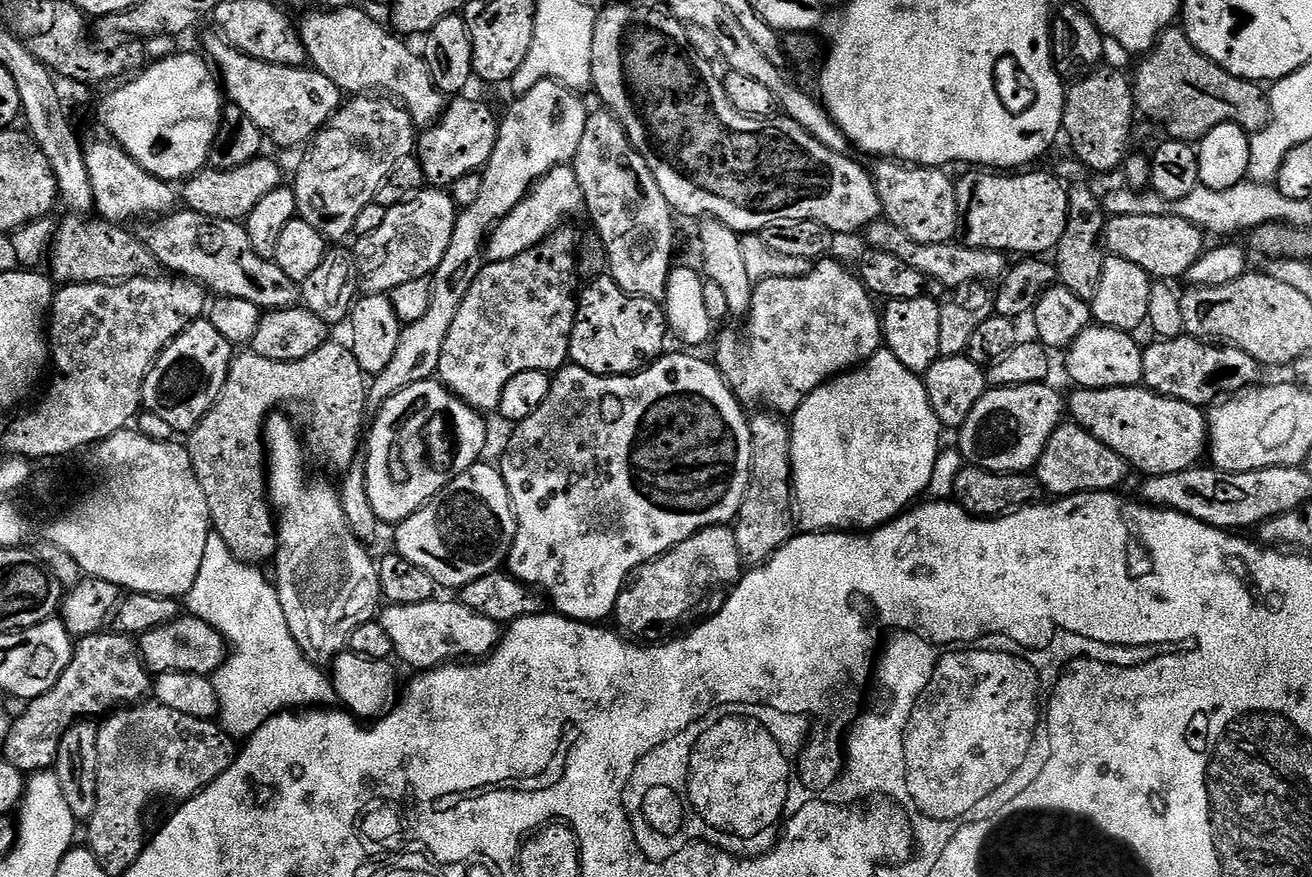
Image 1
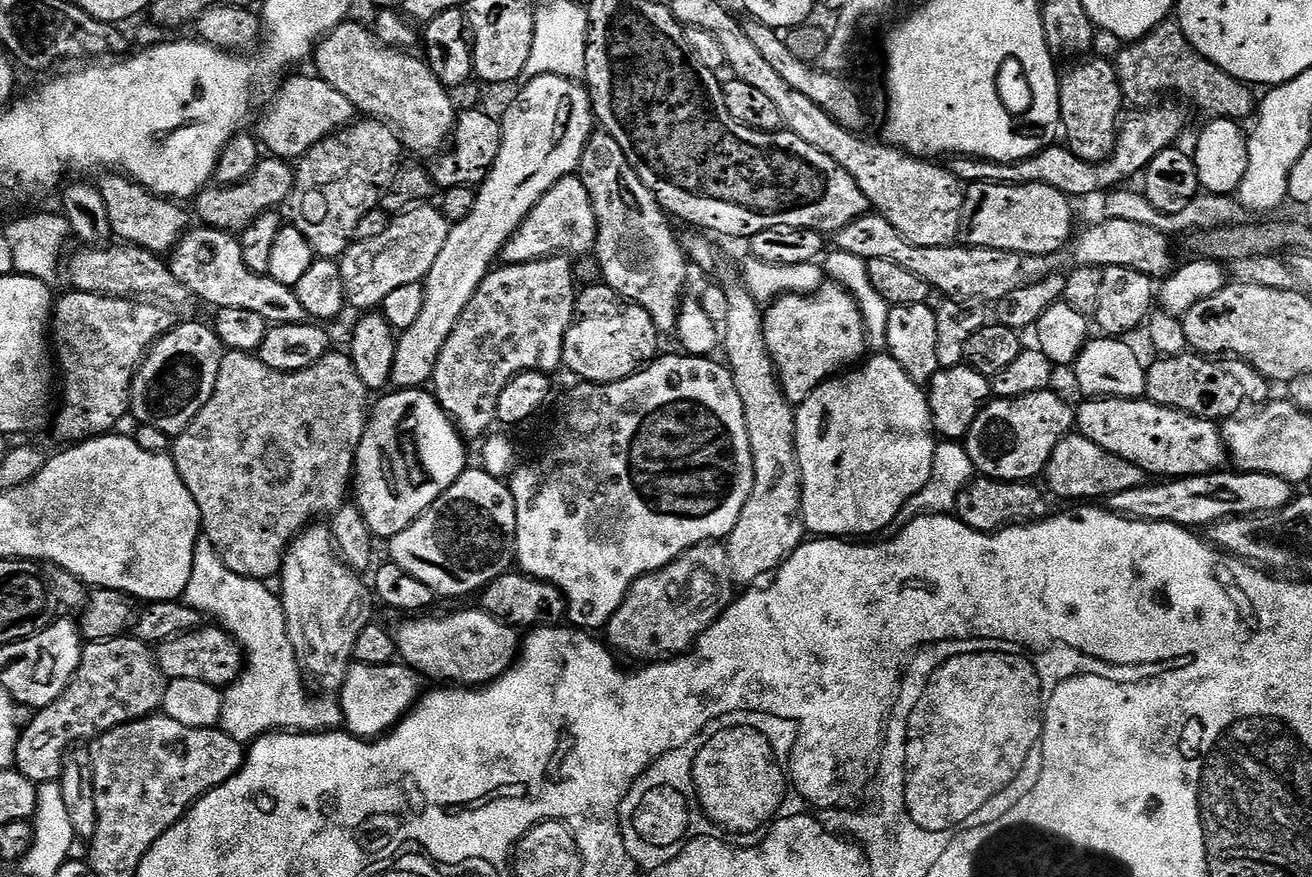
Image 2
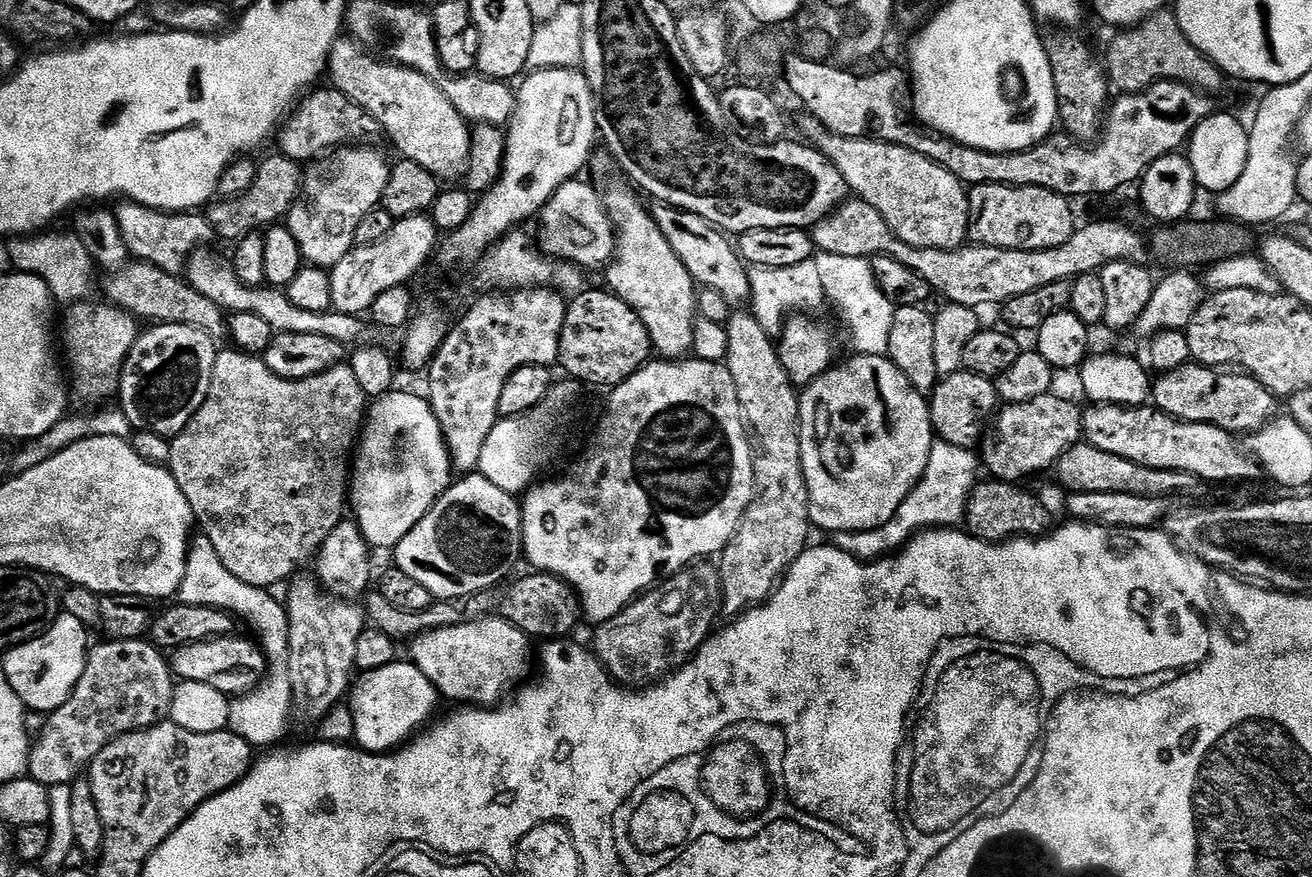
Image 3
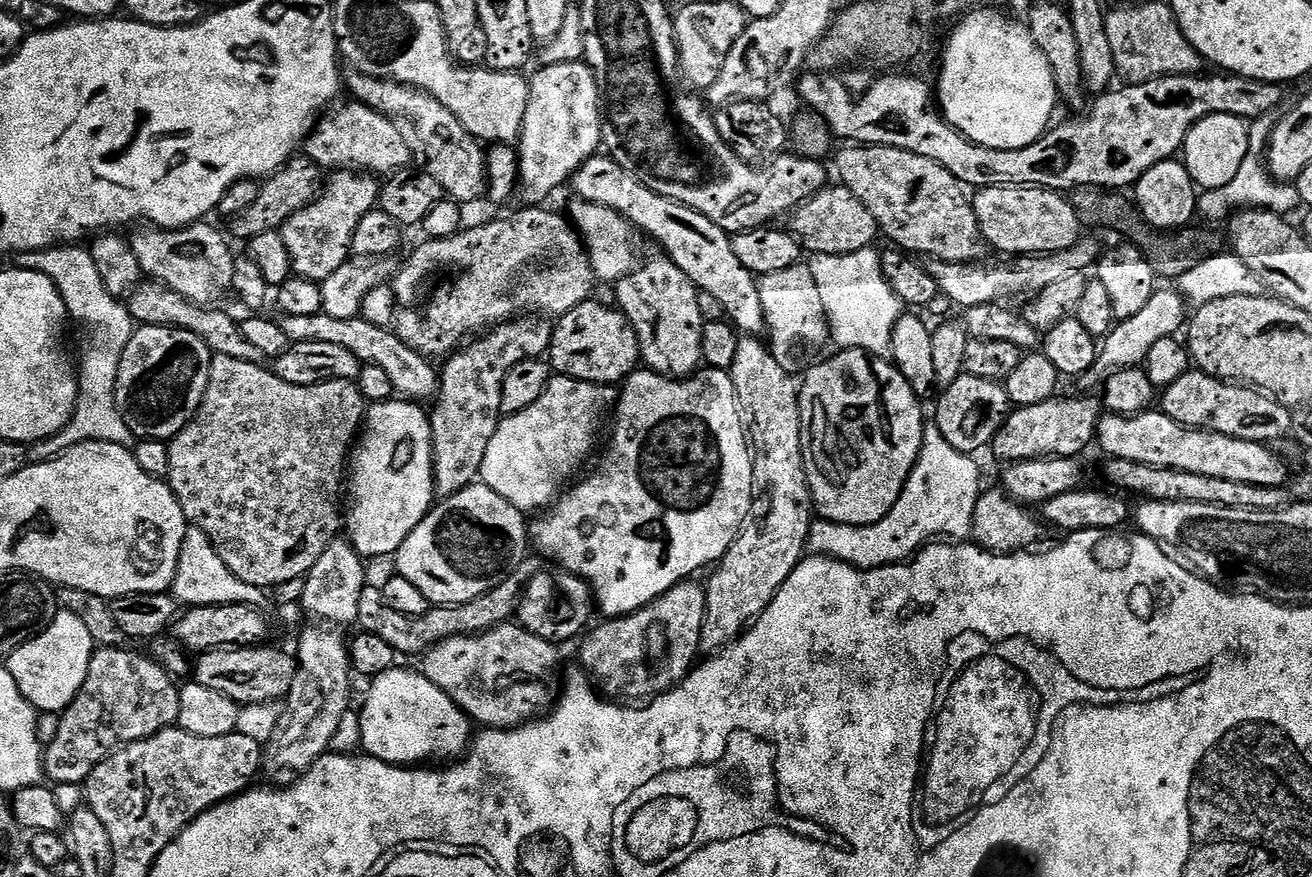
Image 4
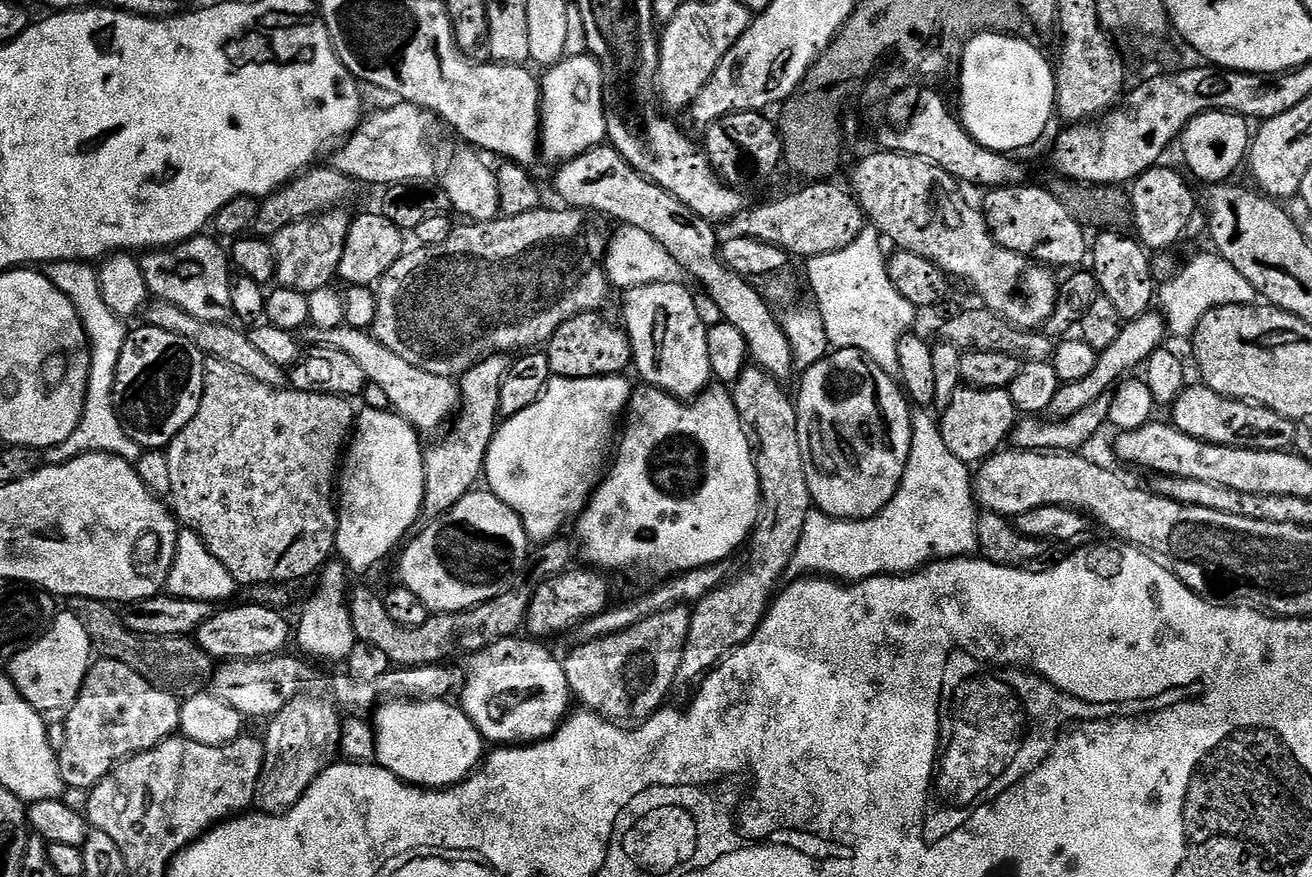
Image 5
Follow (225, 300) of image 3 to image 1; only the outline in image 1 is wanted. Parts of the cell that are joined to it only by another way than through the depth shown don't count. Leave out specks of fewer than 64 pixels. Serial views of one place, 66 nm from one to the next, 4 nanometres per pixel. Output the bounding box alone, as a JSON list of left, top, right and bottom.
[146,210,302,312]

